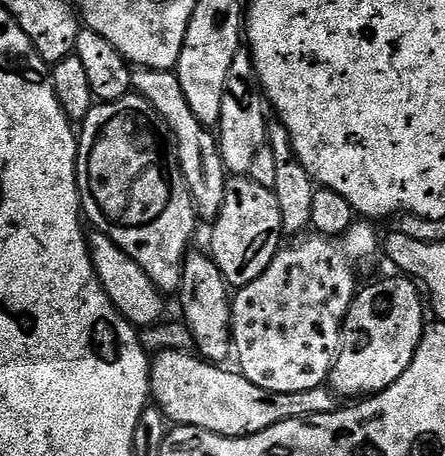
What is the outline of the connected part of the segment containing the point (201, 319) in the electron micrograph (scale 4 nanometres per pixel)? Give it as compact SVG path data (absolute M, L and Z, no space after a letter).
M188 252L183 262L179 298L183 305L183 321L193 336L198 354L208 362L223 363L233 351L231 342L231 293L223 274L208 254Z

